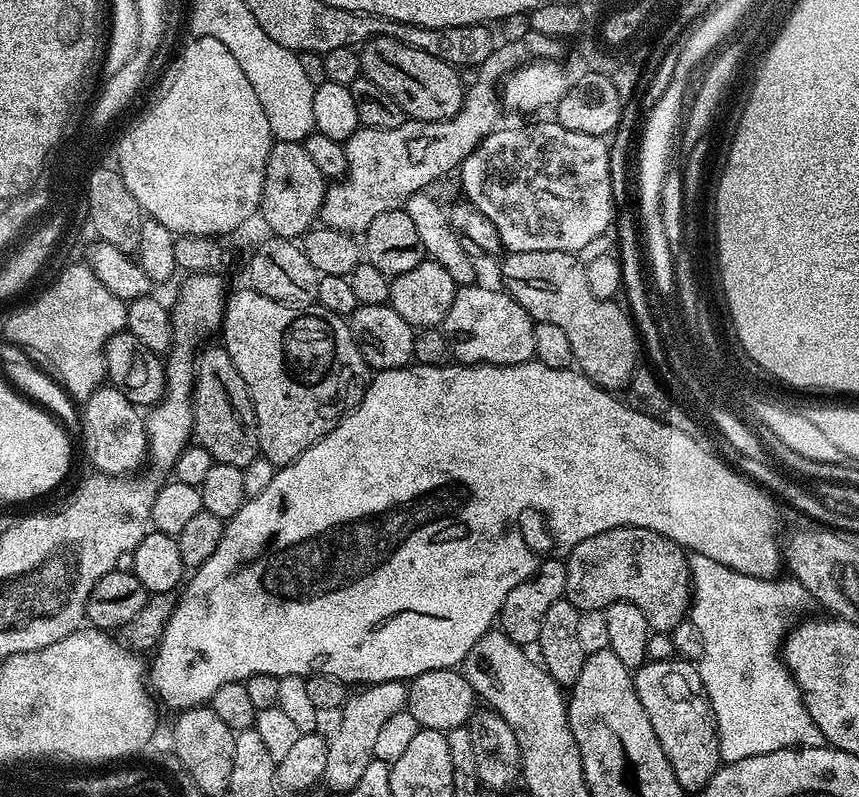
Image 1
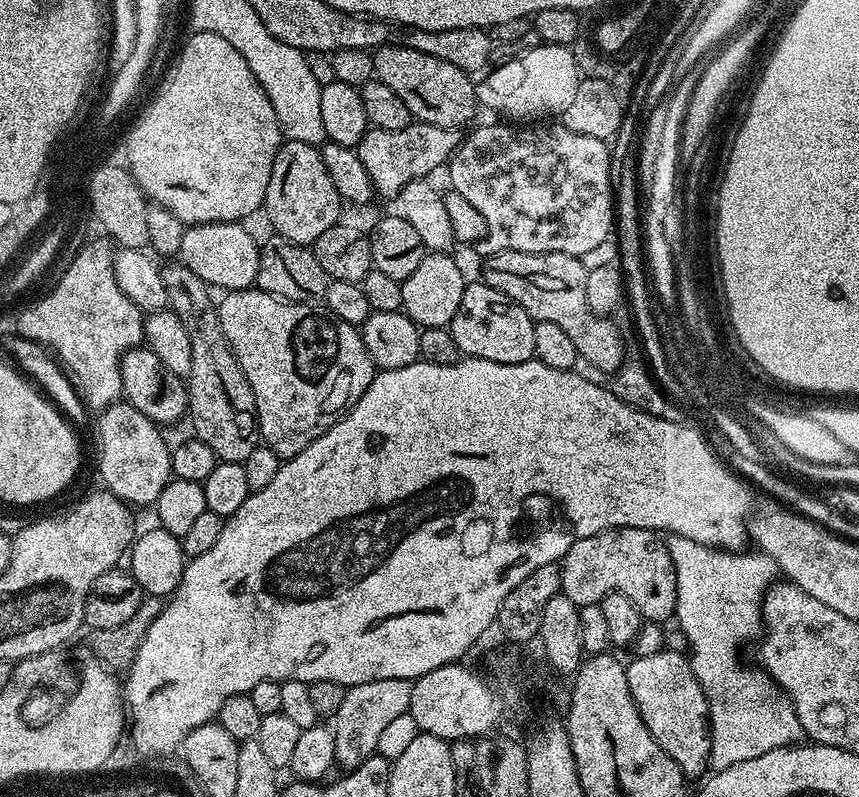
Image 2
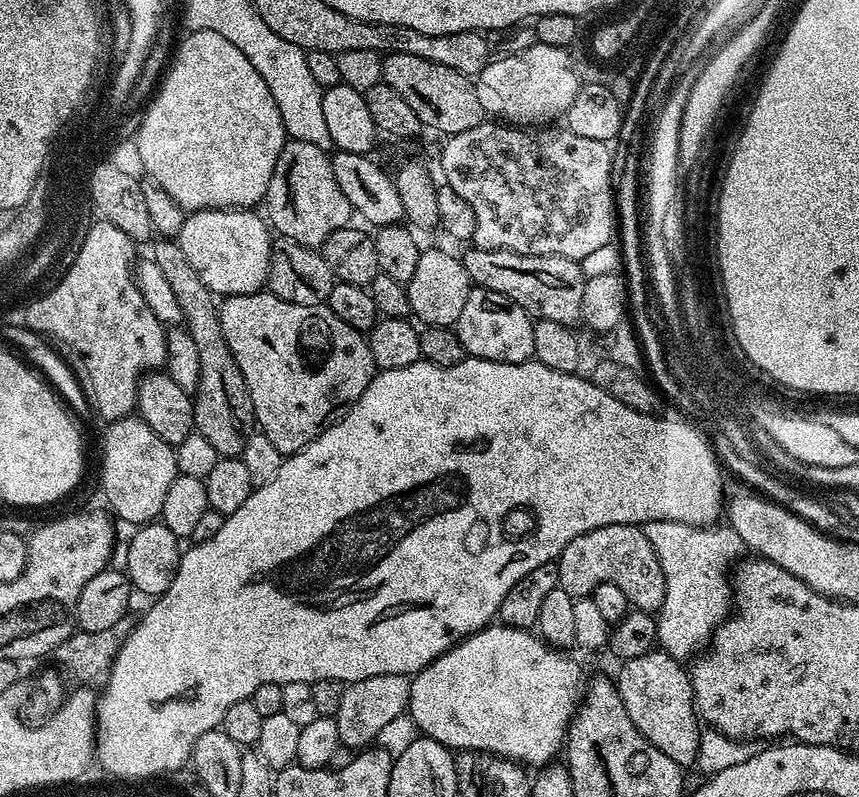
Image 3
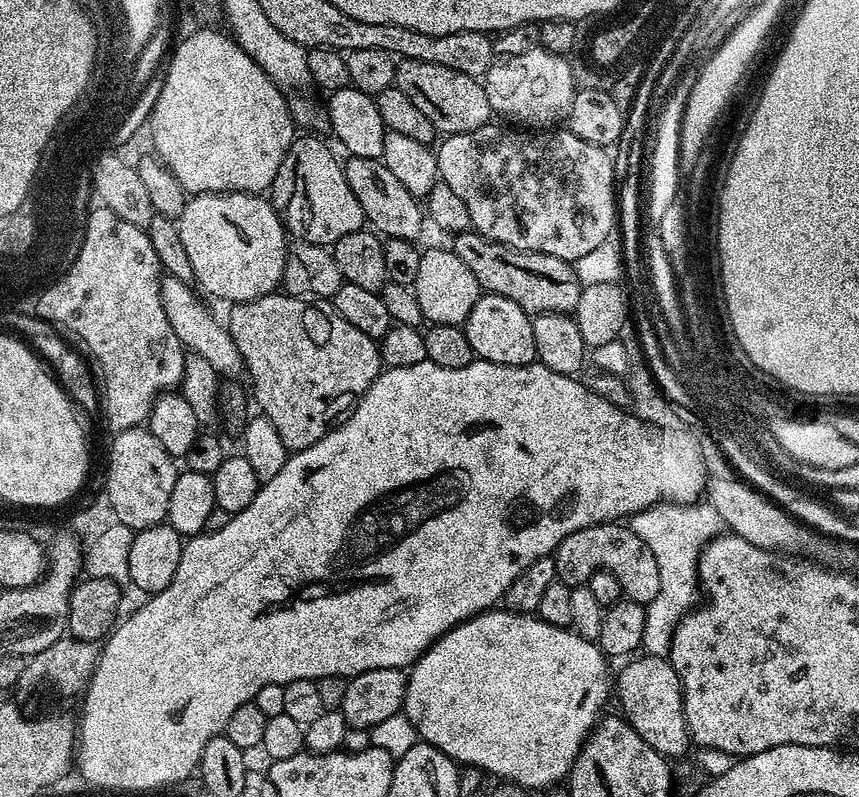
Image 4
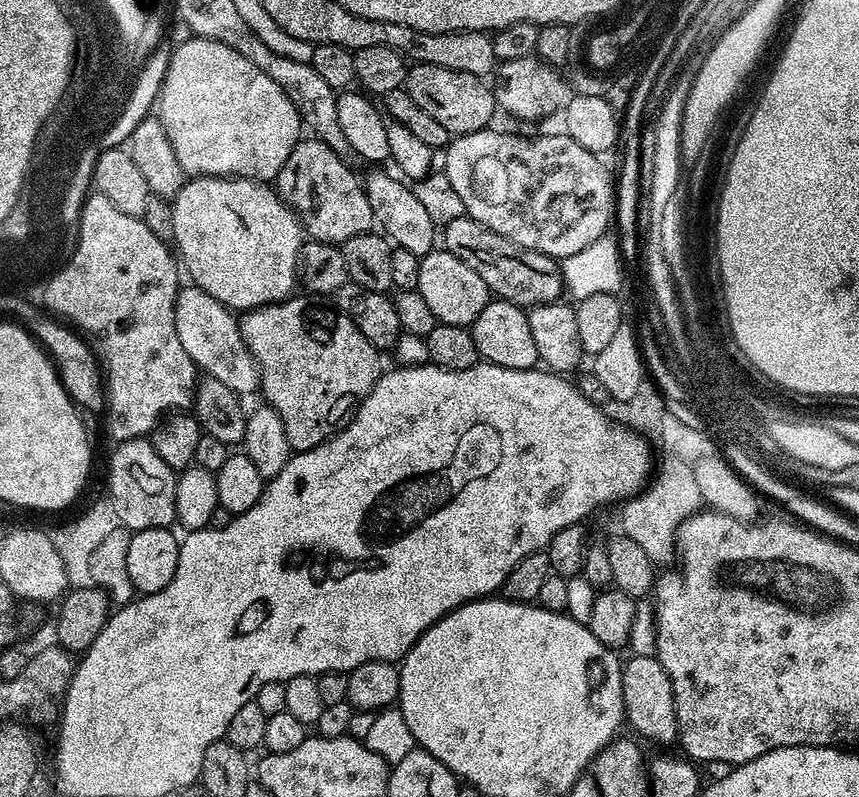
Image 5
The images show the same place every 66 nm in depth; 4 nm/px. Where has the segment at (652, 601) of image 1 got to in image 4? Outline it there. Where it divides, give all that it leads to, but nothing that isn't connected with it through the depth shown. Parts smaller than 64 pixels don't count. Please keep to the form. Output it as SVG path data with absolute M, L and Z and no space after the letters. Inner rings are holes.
M620 522L607 524L591 524L566 538L556 547L556 578L559 583L567 584L569 588L579 588L587 585L593 573L602 571L614 574L618 578L621 593L627 599L647 606L656 599L660 583L658 582L658 562L654 562L654 554L650 554L650 546L634 534L631 527Z

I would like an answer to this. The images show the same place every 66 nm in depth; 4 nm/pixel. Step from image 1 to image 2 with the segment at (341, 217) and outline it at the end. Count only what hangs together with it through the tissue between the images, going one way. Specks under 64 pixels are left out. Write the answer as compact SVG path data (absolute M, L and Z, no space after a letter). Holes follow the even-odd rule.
M413 122L402 130L382 130L369 127L368 133L356 145L356 153L362 158L369 185L382 195L395 198L407 183L427 177L436 167L451 160L452 153L460 145L462 136L455 128L439 128L433 124Z

